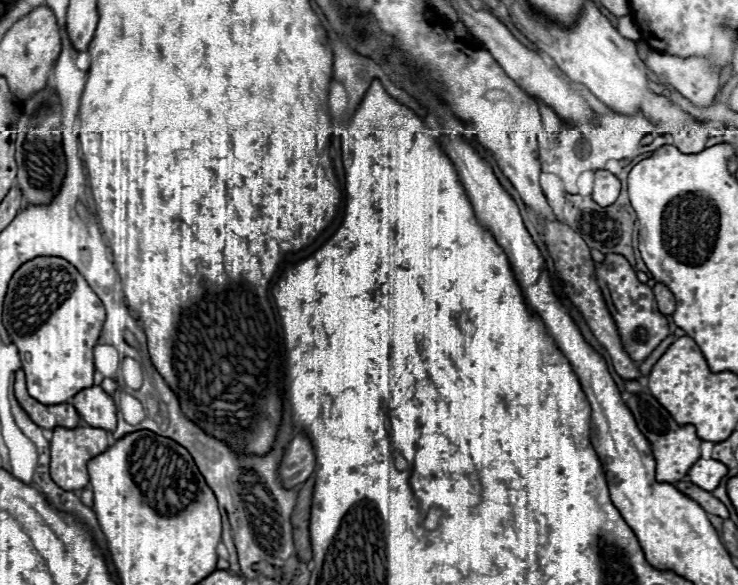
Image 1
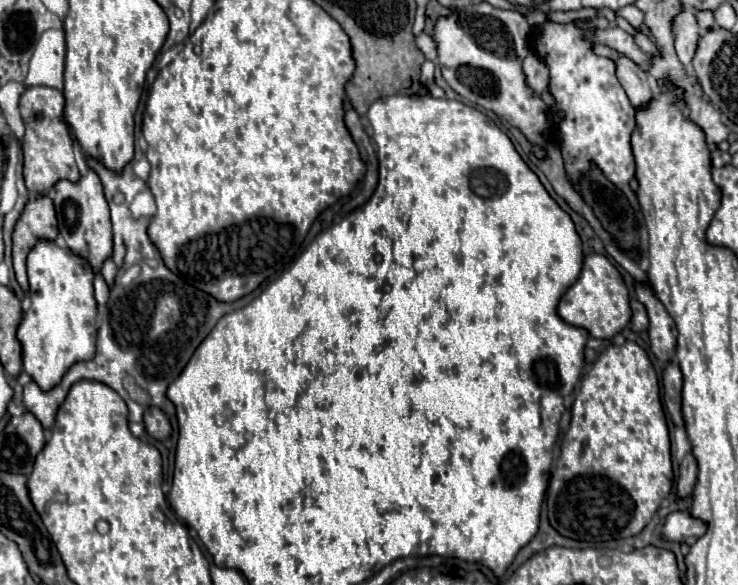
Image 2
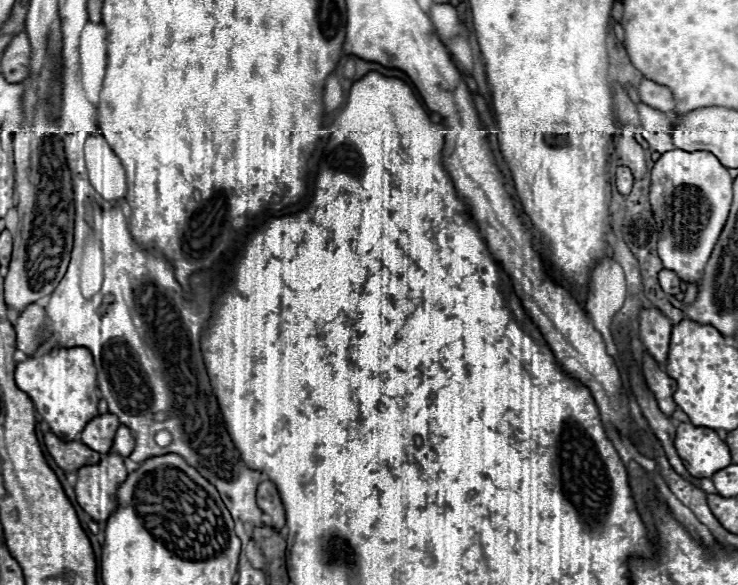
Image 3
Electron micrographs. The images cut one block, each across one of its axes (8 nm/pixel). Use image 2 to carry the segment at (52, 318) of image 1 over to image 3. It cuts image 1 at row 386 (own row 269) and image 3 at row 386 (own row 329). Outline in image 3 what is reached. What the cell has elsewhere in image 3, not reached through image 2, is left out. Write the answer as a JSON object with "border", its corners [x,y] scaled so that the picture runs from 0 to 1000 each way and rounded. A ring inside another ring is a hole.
{"border":[[[70,595],[60,605],[46,602],[33,619],[24,619],[22,656],[27,667],[33,667],[43,680],[57,718],[62,718],[68,735],[84,752],[106,752],[114,728],[133,708],[133,684],[136,680],[130,674],[130,629],[127,629],[125,609],[117,595]]]}

